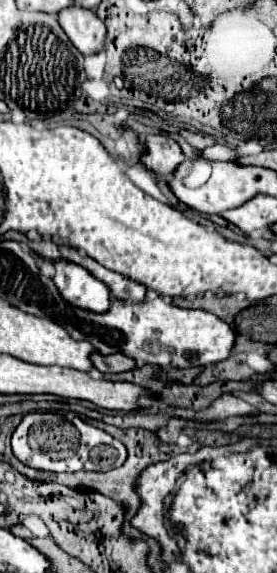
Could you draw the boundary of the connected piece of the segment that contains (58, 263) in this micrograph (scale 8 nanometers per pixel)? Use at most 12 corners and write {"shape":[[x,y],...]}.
{"shape":[[58,258],[54,284],[66,302],[108,310],[104,282]]}

